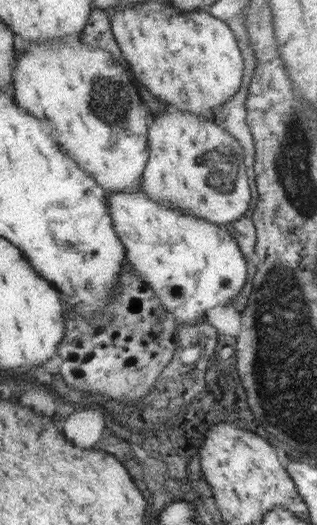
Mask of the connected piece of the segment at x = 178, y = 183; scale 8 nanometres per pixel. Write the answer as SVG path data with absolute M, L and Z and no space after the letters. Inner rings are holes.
M171 106L151 124L149 144L151 158L145 171L144 190L154 200L228 227L247 215L253 190L247 172L241 184L241 162L247 158L245 145L221 122Z

